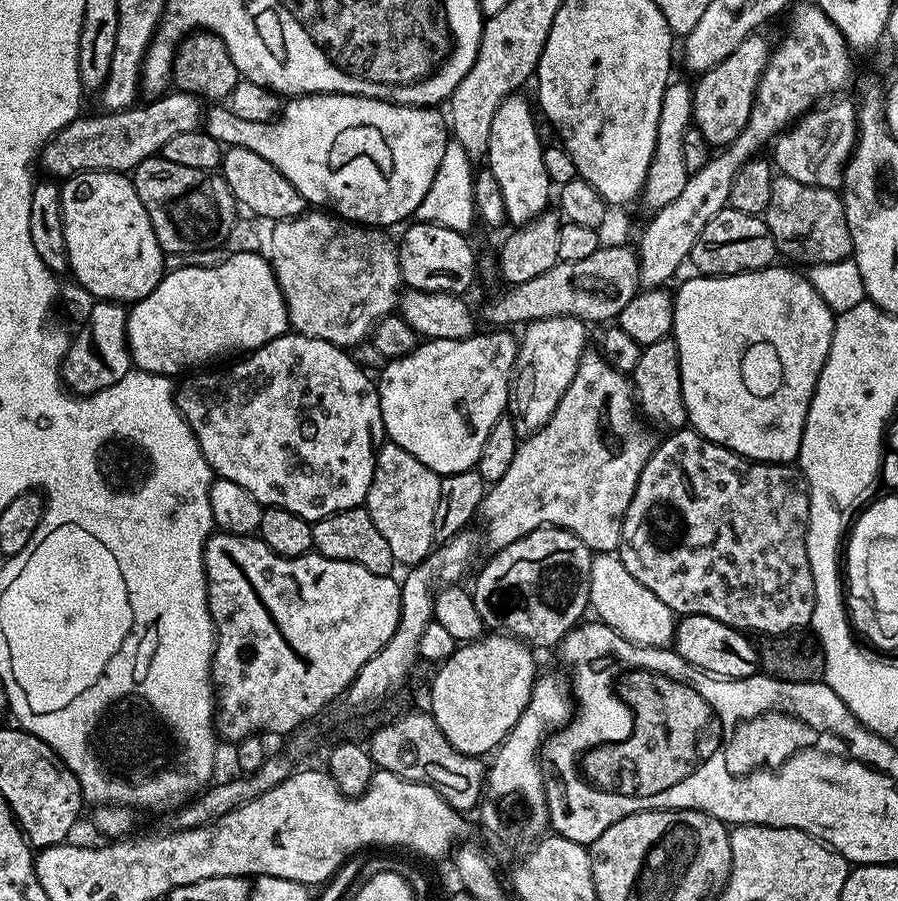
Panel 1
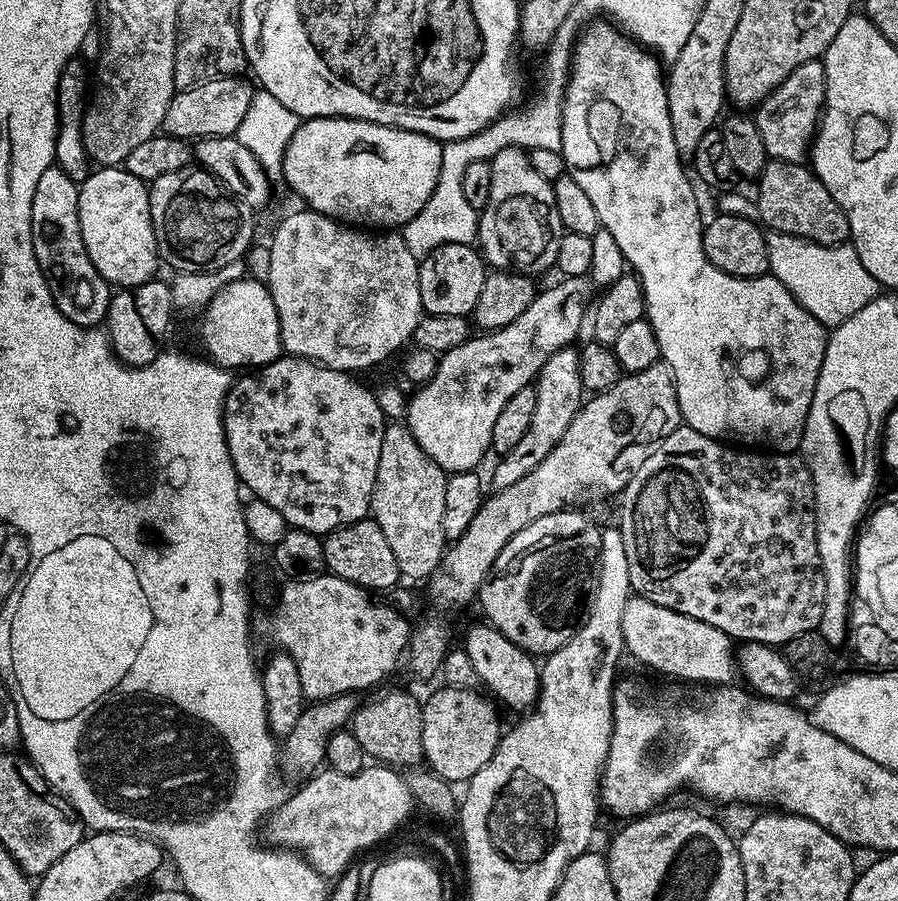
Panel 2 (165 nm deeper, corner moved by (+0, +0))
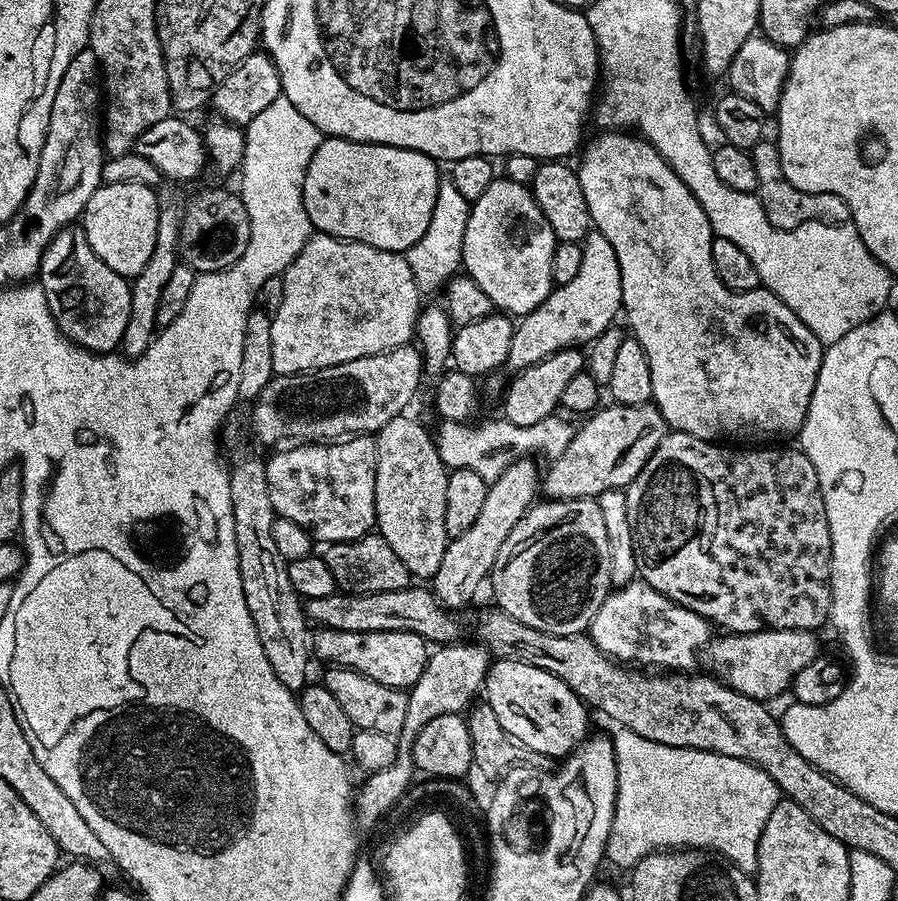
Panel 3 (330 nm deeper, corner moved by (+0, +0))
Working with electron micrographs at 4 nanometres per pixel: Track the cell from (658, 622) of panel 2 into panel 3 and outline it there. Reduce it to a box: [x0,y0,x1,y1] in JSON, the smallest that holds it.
[706,628,822,702]

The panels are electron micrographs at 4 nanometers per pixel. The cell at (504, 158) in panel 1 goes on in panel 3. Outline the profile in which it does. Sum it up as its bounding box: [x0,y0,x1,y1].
[462,178,557,318]

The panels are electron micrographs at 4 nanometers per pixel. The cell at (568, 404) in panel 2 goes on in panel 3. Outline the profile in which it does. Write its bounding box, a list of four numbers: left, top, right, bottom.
[430,458,542,610]

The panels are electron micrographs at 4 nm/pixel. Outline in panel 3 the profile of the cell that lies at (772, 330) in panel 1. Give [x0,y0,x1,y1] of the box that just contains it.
[578,130,824,442]

